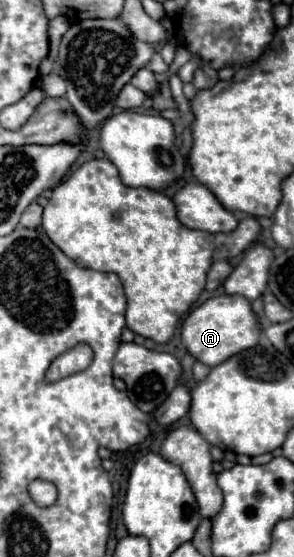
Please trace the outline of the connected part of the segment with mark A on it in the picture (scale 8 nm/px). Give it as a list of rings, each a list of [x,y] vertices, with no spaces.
[[[220,295],[204,301],[184,319],[180,329],[182,345],[188,349],[192,357],[196,357],[200,363],[208,367],[216,367],[224,359],[240,351],[246,351],[248,347],[254,347],[258,343],[260,333],[262,329],[256,321],[256,315],[252,313],[250,301],[246,301],[240,295]]]

